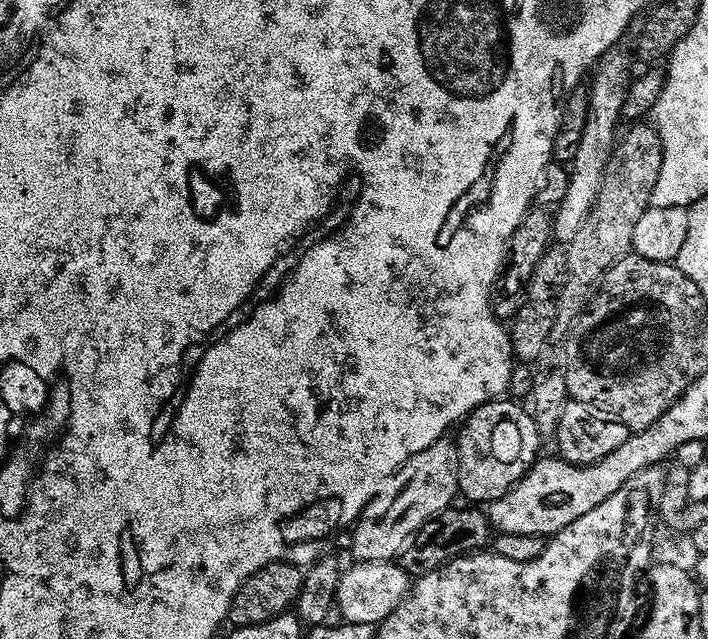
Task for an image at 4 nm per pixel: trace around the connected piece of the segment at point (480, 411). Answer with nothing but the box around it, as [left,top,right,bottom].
[459,398,542,506]

